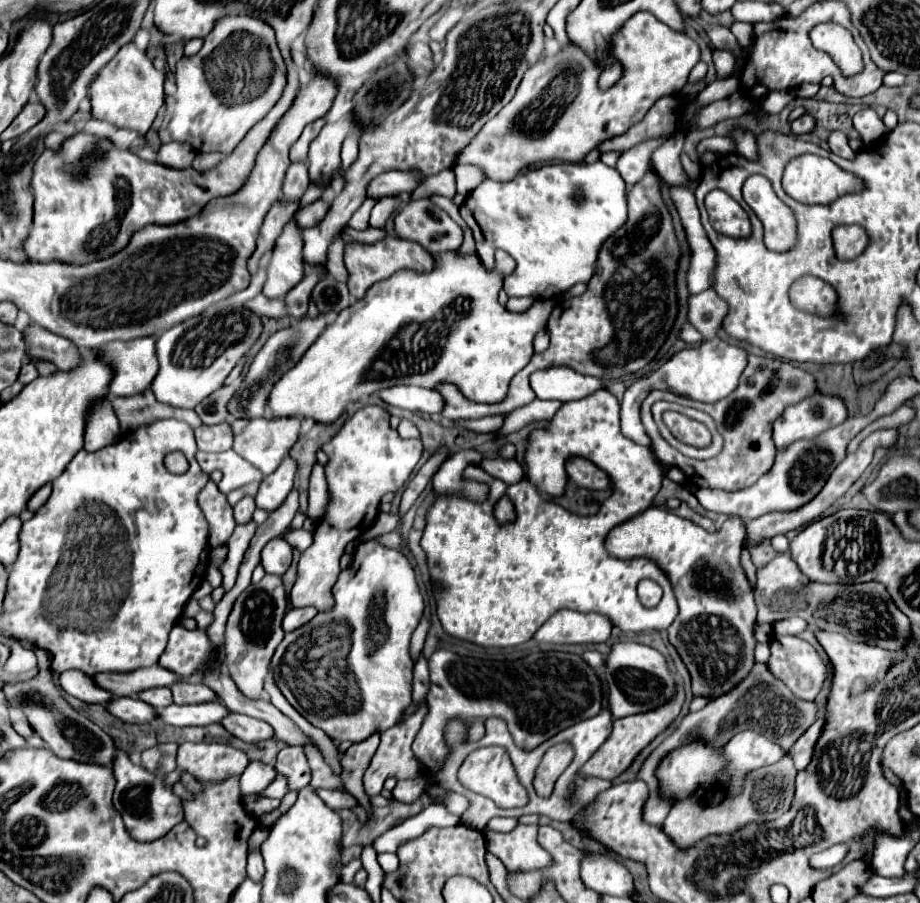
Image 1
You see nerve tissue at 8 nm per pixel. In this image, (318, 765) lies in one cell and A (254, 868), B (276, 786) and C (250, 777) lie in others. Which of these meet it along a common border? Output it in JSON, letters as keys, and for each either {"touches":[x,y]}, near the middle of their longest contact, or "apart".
{"A":"apart","B":"apart","C":"apart"}

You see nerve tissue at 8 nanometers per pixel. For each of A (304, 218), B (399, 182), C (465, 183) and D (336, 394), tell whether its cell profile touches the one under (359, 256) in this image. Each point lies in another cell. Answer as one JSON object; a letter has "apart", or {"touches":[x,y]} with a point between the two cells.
{"A":"apart","B":"apart","C":"apart","D":{"touches":[395,272]}}

